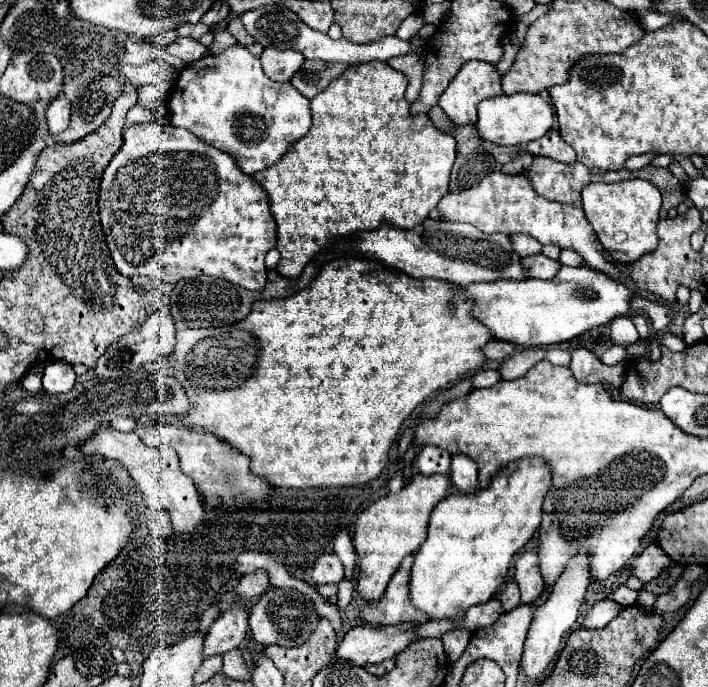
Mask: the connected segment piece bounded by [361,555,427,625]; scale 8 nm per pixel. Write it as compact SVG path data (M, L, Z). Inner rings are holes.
M413 555L403 559L400 568L389 581L381 601L369 603L363 609L363 619L373 625L395 625L395 623L425 623L427 615L423 611L415 611L409 599L409 577L413 567Z

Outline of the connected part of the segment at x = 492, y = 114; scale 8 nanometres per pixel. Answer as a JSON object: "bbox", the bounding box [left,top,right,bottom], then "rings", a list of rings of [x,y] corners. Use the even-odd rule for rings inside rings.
{"bbox":[477,93,553,147],"rings":[[[529,93],[485,99],[483,103],[479,103],[477,111],[479,111],[479,121],[477,121],[479,137],[495,145],[513,145],[513,147],[527,145],[533,139],[541,139],[553,125],[551,103],[539,95],[529,95]]]}

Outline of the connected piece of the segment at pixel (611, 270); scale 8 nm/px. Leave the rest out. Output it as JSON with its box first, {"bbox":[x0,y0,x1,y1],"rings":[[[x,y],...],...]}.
{"bbox":[439,171,619,277],"rings":[[[493,171],[481,179],[479,185],[461,191],[461,193],[447,193],[439,201],[439,211],[443,213],[445,221],[457,221],[457,223],[471,223],[483,233],[525,233],[535,237],[543,245],[557,245],[559,249],[575,249],[585,263],[595,269],[603,271],[611,277],[619,275],[619,269],[607,261],[601,255],[601,243],[597,241],[593,229],[589,227],[589,221],[583,215],[583,209],[575,209],[569,205],[561,205],[555,201],[547,201],[545,197],[537,195],[529,177],[525,173],[517,175],[505,175],[503,171]]]}

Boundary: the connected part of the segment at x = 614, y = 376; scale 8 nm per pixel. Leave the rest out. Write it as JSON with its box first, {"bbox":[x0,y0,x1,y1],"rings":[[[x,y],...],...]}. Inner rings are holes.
{"bbox":[569,347,628,387],"rings":[[[579,347],[571,351],[569,369],[579,383],[609,383],[613,387],[621,387],[628,365],[628,360],[613,366],[603,365],[597,355],[593,355],[589,349]]]}

